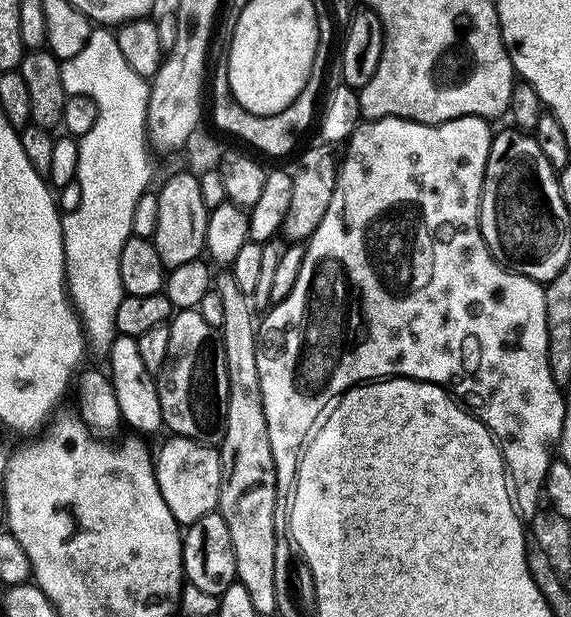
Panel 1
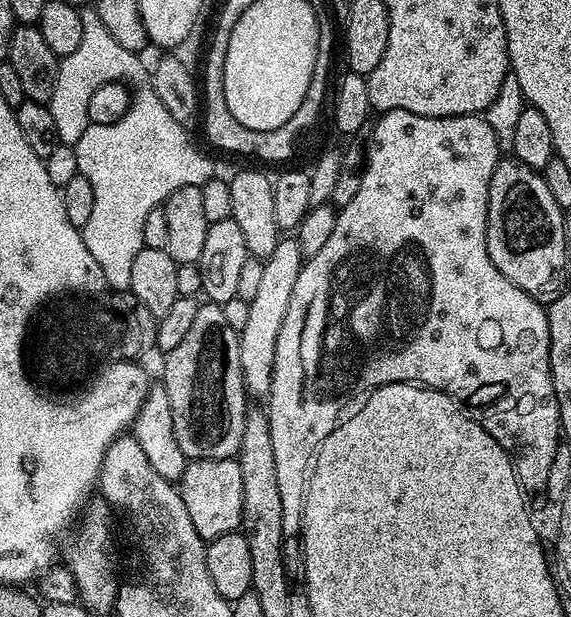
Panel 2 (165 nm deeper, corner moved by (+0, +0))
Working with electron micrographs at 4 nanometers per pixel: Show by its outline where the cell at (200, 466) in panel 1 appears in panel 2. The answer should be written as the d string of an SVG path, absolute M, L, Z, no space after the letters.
M239 459L231 460L188 460L184 465L184 473L178 481L180 497L186 502L186 511L190 514L190 522L194 522L194 530L205 542L218 538L222 534L230 534L240 528L242 518L242 470Z

